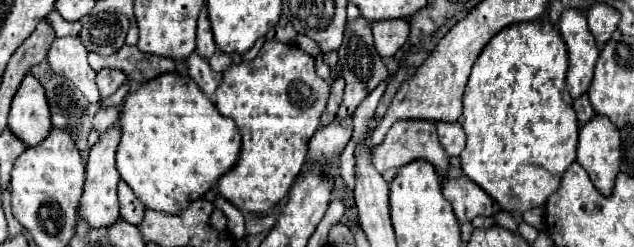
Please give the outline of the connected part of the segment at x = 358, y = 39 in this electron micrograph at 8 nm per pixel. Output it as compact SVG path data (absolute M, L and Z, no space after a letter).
M362 16L346 24L344 40L342 40L340 48L338 48L338 56L340 56L340 64L344 68L342 76L346 80L346 90L344 90L344 100L340 104L340 110L338 110L336 120L346 120L358 108L358 104L370 94L372 86L376 88L382 80L388 78L388 70L386 70L380 54L376 52L376 48L372 44L372 28L370 28L370 22L366 18L362 18Z

